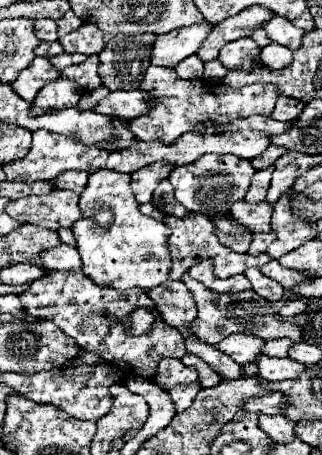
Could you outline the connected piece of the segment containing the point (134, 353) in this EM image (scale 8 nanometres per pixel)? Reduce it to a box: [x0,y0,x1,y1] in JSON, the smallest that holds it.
[19,271,187,379]

